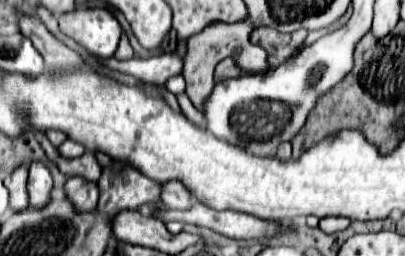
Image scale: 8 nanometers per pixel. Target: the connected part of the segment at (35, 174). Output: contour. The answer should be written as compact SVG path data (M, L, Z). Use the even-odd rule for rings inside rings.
M32 162L30 164L30 176L28 176L28 194L30 194L30 206L44 208L50 200L52 190L52 174L44 162Z

